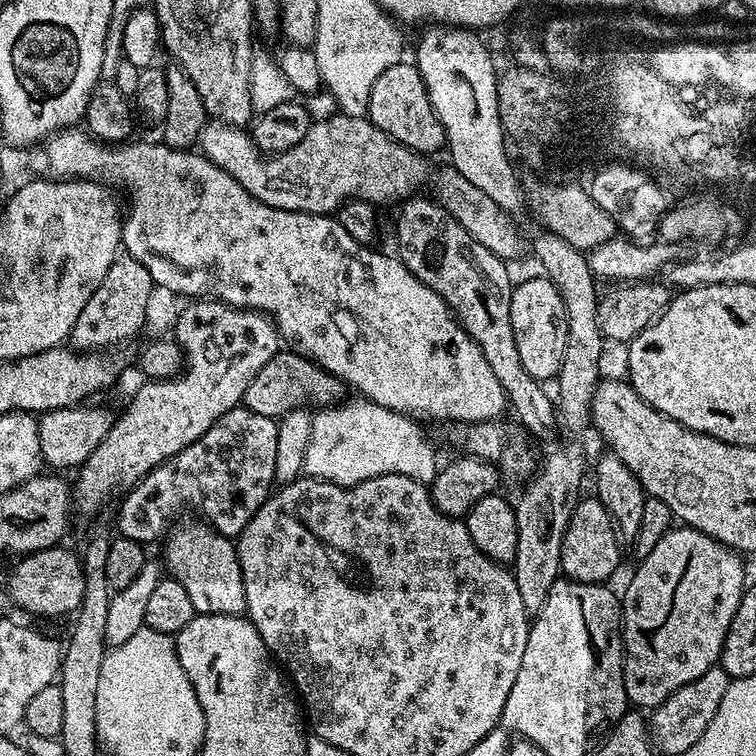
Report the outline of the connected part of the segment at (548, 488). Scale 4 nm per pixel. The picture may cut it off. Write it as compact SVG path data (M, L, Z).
M568 440L565 444L554 445L545 454L544 461L541 464L539 461L534 475L527 481L529 484L525 486L520 501L515 501L518 550L511 570L522 594L522 606L530 614L542 610L542 602L546 602L550 586L561 579L562 538L581 495L580 483L583 480L584 452L578 441Z

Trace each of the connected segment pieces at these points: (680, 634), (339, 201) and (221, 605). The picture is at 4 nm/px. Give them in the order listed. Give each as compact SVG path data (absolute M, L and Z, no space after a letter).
M673 526L669 528L665 536L658 538L658 546L654 546L654 550L650 550L650 554L646 554L646 558L635 565L637 567L636 573L633 574L632 581L629 582L624 596L622 592L624 685L626 686L629 705L635 706L640 710L657 708L659 704L666 702L666 698L670 698L670 694L674 694L674 690L682 690L682 686L686 686L690 682L702 678L702 674L706 674L706 670L719 665L722 646L726 642L726 634L730 630L730 622L734 622L734 614L738 610L738 606L742 602L746 591L746 583L744 584L744 564L740 560L743 560L741 553L737 552L735 548L727 548L722 542L718 542L714 538L707 536L705 532L700 532L696 528L687 526Z
M339 114L317 119L298 146L267 158L243 127L219 122L205 125L198 148L254 198L295 212L332 214L349 200L366 200L373 206L388 204L391 200L403 202L419 193L423 189L420 187L432 176L432 168L421 153L399 144L366 118Z
M188 522L184 526L173 527L163 537L163 563L167 575L182 582L197 614L241 615L246 609L246 594L236 544L229 537L220 535L210 524L199 523Z

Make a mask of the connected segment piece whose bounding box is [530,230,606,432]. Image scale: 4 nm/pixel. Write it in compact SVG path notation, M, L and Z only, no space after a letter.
M547 230L530 240L530 248L536 251L540 259L543 275L557 286L562 294L562 302L566 306L566 351L562 354L562 366L554 381L554 407L559 431L589 431L592 418L592 395L602 379L600 359L604 356L606 340L601 335L598 320L599 299L596 294L597 277L592 275L588 260L581 249L570 246L566 238L558 238L558 234Z

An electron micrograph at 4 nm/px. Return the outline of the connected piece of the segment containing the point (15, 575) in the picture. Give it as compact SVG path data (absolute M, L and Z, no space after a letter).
M65 546L44 548L40 552L30 552L19 557L6 585L6 591L20 608L33 612L36 616L64 616L75 613L84 597L84 566L79 555L76 556Z

